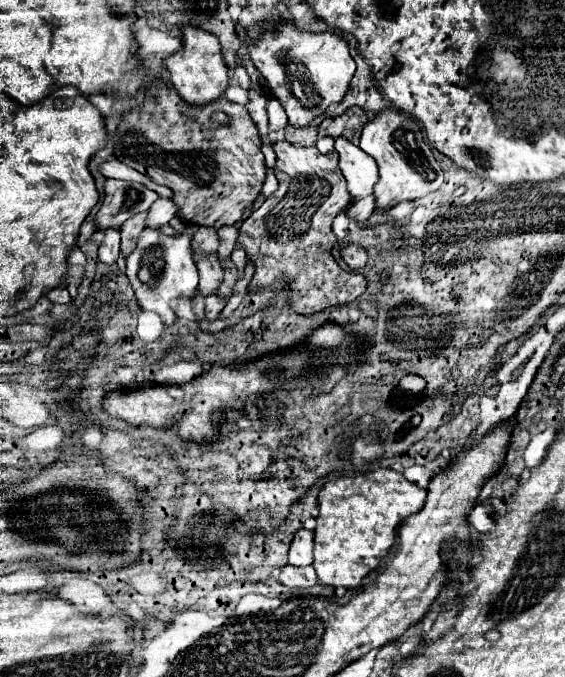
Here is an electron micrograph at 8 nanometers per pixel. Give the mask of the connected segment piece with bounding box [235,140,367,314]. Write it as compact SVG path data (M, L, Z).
M285 140L275 142L273 150L277 154L277 164L275 164L275 176L279 180L279 188L273 196L269 196L239 228L237 236L237 248L243 248L247 252L247 260L253 264L255 274L251 284L247 286L249 292L257 292L259 288L271 286L279 278L287 278L287 296L289 296L289 306L297 314L315 314L321 312L329 306L337 304L347 304L359 298L365 292L365 276L357 272L347 272L343 270L331 250L337 244L337 238L331 230L333 220L337 214L349 208L353 202L351 194L347 192L345 178L339 170L339 154L333 150L331 154L321 154L317 148L303 148L303 146L293 146Z

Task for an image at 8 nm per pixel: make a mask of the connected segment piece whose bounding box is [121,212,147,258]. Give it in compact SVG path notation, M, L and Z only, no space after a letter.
M139 214L139 216L133 216L131 220L127 220L123 226L121 226L121 256L127 258L133 248L137 246L137 240L141 236L141 232L145 230L145 218L147 214Z

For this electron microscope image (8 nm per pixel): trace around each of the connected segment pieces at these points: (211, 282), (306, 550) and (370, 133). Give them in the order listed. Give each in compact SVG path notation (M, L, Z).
M217 254L211 256L201 256L197 258L197 268L199 268L199 292L203 296L217 294L217 288L223 282L223 268L217 260Z
M301 528L289 550L289 564L291 566L311 566L313 564L313 532Z
M395 110L379 112L365 124L359 148L377 160L379 180L375 184L375 204L381 212L393 208L399 202L425 196L443 184L443 170L425 142L419 122L405 114Z

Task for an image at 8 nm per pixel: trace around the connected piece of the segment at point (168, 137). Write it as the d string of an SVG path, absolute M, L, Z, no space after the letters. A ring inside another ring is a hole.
M163 78L151 82L139 108L123 114L115 138L115 156L127 166L151 176L157 184L171 188L175 192L173 202L179 206L179 216L187 224L213 228L221 228L225 224L235 224L237 220L241 220L245 210L251 208L257 200L267 174L265 158L261 152L261 136L257 132L257 124L251 120L251 114L245 106L223 98L219 100L219 104L211 104L211 108L187 108L187 104L179 100L175 88L171 88L171 84ZM217 110L231 114L233 124L223 128L209 126L209 114Z

